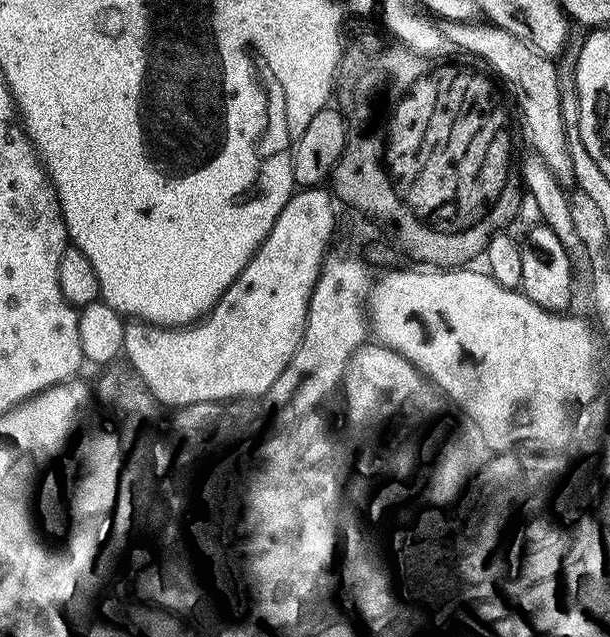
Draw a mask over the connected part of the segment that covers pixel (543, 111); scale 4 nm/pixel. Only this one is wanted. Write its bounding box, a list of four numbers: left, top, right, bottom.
[446,20,575,184]

